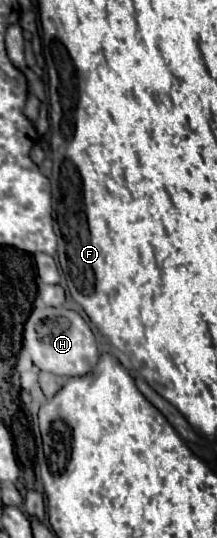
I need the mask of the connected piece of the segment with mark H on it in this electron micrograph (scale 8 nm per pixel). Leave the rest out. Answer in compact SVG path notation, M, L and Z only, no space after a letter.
M41 305L31 311L23 331L23 347L29 351L33 363L41 371L49 371L63 377L87 373L87 369L91 369L91 365L95 365L99 357L95 337L85 319L77 311L67 309L63 305L61 307Z

